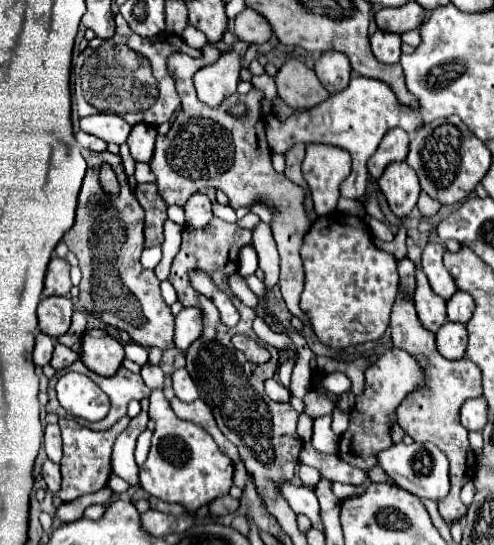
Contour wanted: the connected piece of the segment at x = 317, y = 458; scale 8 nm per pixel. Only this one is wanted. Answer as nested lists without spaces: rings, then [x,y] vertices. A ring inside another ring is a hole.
[[[311,444],[303,446],[299,462],[317,468],[321,472],[321,478],[327,478],[331,482],[337,480],[337,482],[359,486],[367,480],[367,474],[363,470],[347,464],[345,460],[341,460],[339,454],[323,454],[323,452],[315,450]]]

